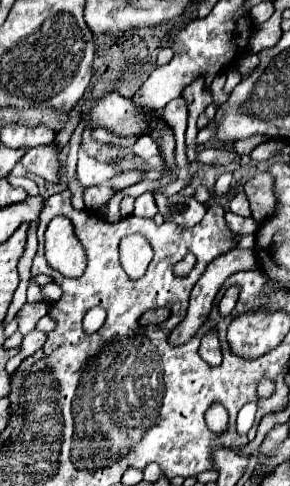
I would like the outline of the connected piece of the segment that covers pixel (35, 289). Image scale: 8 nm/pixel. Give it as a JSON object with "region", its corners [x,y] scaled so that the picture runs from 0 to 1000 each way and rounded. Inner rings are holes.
{"region":[[[107,572],[107,580],[100,580],[100,597],[93,597],[93,621],[155,621],[162,630],[176,630],[183,621],[141,601],[141,588]]]}

